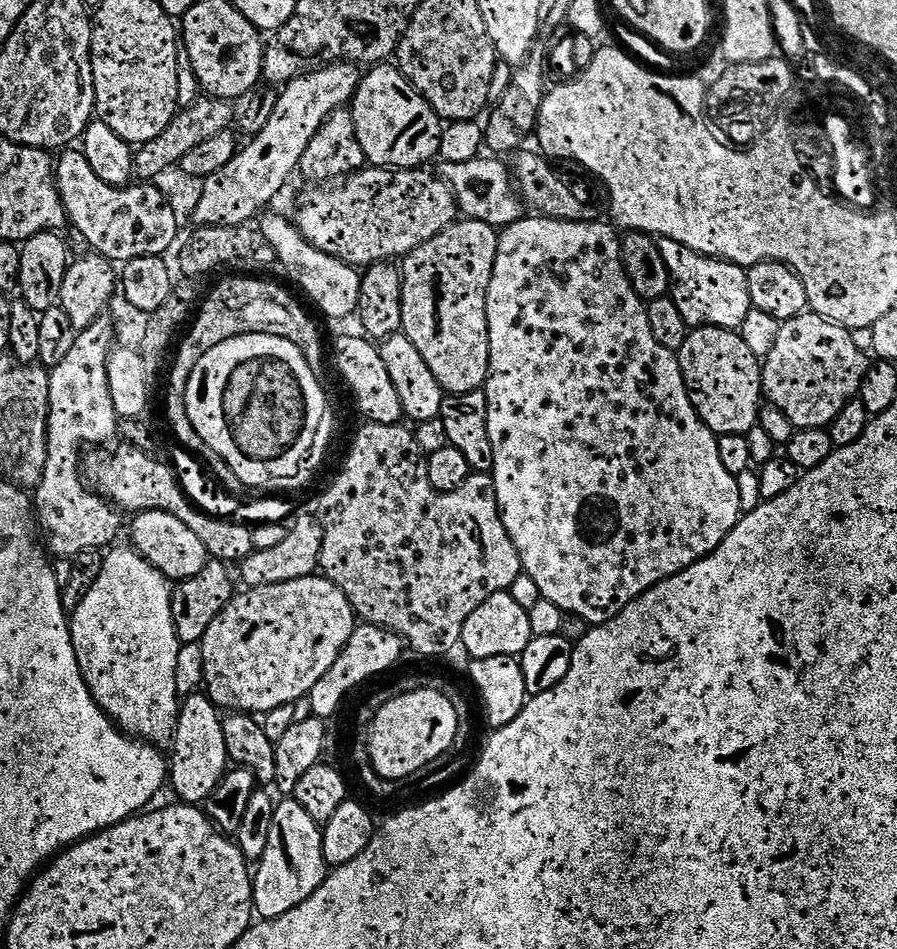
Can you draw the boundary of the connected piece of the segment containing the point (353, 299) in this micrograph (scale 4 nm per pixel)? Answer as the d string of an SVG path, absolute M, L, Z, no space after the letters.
M274 216L265 220L260 230L266 240L272 244L279 263L285 264L296 275L298 283L304 287L304 292L332 320L344 320L347 316L354 317L362 304L361 273L353 265L342 262L330 254L314 247L299 227L286 219Z

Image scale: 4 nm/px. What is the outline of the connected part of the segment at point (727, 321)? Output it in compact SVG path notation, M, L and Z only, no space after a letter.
M667 238L661 239L658 247L662 258L668 263L672 283L671 299L676 301L682 318L686 318L689 326L711 326L733 330L742 328L747 315L753 309L745 269L730 263L729 260L701 256L700 253Z

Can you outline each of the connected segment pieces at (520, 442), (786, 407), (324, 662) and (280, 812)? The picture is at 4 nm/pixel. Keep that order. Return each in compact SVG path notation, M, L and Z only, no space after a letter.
M532 214L509 224L499 233L497 260L488 292L488 383L482 389L488 396L492 449L496 459L496 502L508 537L520 555L523 571L538 582L540 595L545 601L549 600L564 614L576 608L572 616L589 620L587 623L592 626L613 620L655 584L685 572L691 564L697 564L710 555L732 533L742 515L740 488L736 485L739 483L737 477L722 466L720 441L716 433L700 420L692 399L688 397L677 353L654 338L645 301L634 290L624 269L621 237L616 237L617 229L611 223L604 223L579 224Z
M814 311L803 312L798 318L783 321L780 333L773 349L763 361L764 391L767 403L773 408L782 410L786 418L790 418L793 429L828 428L840 416L840 411L861 395L864 378L870 367L869 353L856 345L856 340L849 329L844 328L825 316L819 316Z
M320 574L298 578L294 582L282 582L274 586L248 588L245 593L245 596L237 595L225 606L220 617L212 623L210 630L206 632L203 640L199 643L205 659L203 687L213 703L221 709L247 712L249 714L267 714L284 704L295 704L296 701L309 695L313 686L338 662L339 656L342 654L344 647L347 646L347 643L350 642L351 636L356 634L358 617L356 611L352 608L351 602L346 598L344 591L332 580Z
M294 798L281 799L276 805L269 828L268 844L260 857L253 875L253 907L255 913L266 920L275 920L301 905L320 888L330 871L323 854L323 829Z

